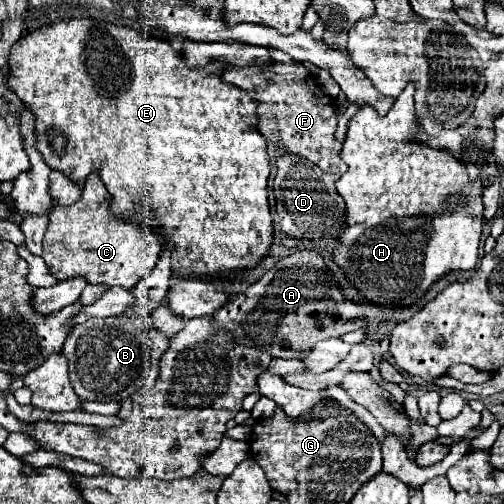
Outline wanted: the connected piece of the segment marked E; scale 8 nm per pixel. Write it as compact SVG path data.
M71 19L71 21L61 21L49 27L43 27L31 33L29 37L17 41L17 47L11 49L11 55L9 55L9 75L5 75L5 83L33 111L37 151L41 153L43 161L51 169L61 171L73 183L79 183L79 187L85 185L85 179L89 173L97 171L113 199L111 213L115 217L131 219L142 227L159 228L161 235L167 241L165 245L175 251L173 265L171 265L173 275L221 277L221 275L229 275L235 271L257 267L261 259L269 253L271 243L273 243L273 217L271 217L269 203L267 203L267 179L271 171L271 161L267 155L267 141L255 129L257 103L249 97L247 91L233 87L229 83L223 83L221 81L223 71L225 71L225 65L219 61L213 61L207 67L189 69L185 65L183 55L179 51L173 51L169 41L141 35L137 29L117 27L113 23L99 23L93 19Z

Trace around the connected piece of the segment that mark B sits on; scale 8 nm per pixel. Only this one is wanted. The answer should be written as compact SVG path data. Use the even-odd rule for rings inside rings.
M105 317L105 319L89 319L81 325L75 325L75 329L67 335L63 343L63 355L69 361L69 375L71 385L75 387L75 393L83 401L121 401L125 397L131 397L135 391L141 389L143 373L145 369L157 361L163 351L169 347L169 339L163 339L161 333L147 329L149 317L135 317L135 319L123 319L123 317Z

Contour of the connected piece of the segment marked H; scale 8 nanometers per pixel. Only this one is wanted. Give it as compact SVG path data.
M409 83L385 117L379 117L373 107L361 107L355 113L341 151L341 159L349 169L335 183L337 193L345 199L347 219L339 235L339 247L335 247L331 257L341 267L351 287L363 295L363 301L379 307L411 307L449 271L473 269L483 233L481 181L471 183L465 165L449 151L435 151L427 145L409 141L415 131L423 131L415 121L413 93L415 87Z

